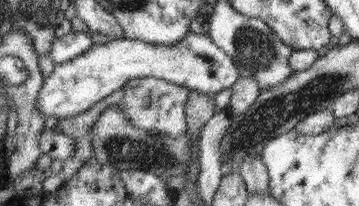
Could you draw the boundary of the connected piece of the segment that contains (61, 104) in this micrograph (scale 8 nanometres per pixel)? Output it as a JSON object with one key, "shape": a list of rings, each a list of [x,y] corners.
{"shape":[[[189,31],[175,45],[149,45],[132,39],[115,39],[105,44],[93,44],[83,54],[61,64],[55,63],[54,70],[40,88],[36,106],[45,119],[50,116],[67,118],[89,110],[112,92],[120,92],[132,78],[145,77],[162,78],[190,91],[216,94],[231,88],[240,74],[233,59],[205,33]]]}

